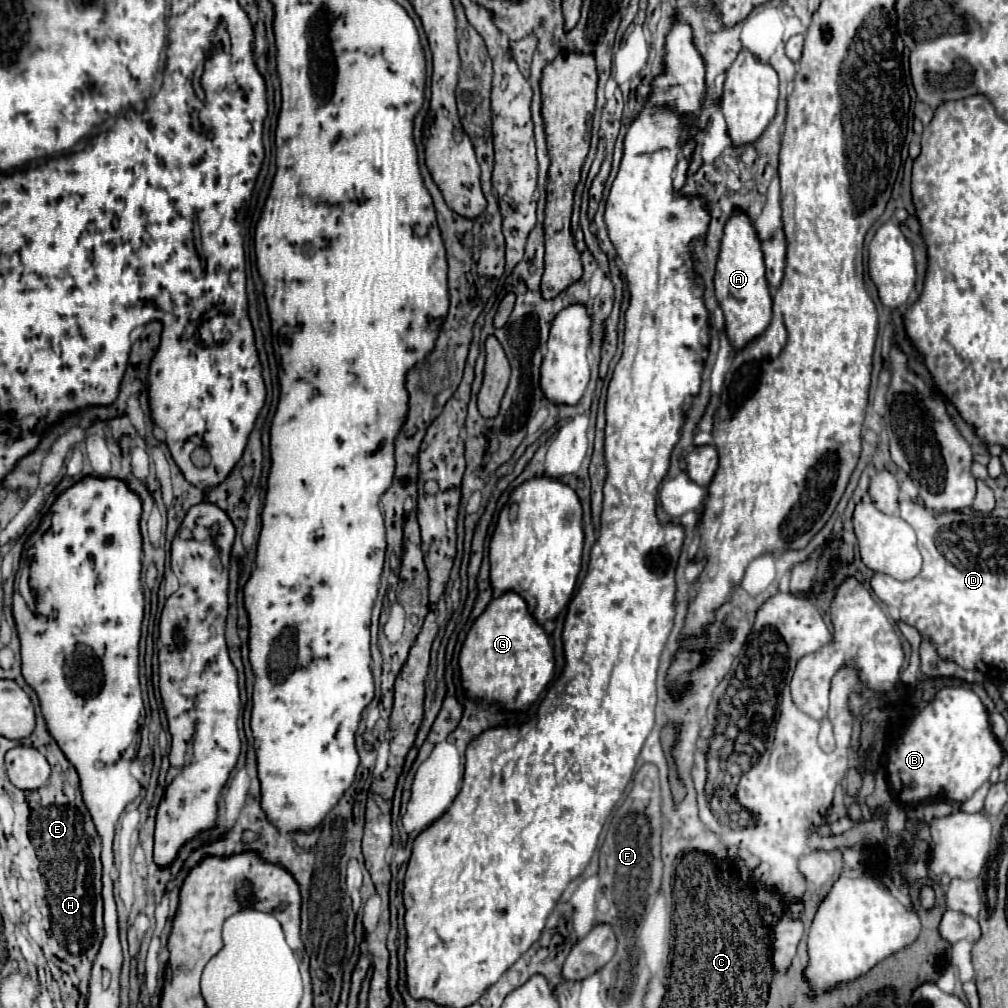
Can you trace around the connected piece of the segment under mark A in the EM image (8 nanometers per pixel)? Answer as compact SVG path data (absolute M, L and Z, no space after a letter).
M740 208L732 212L732 216L724 226L714 286L716 286L716 298L726 318L726 334L734 348L744 348L750 340L758 338L768 328L772 318L772 298L766 282L762 242L748 214Z

